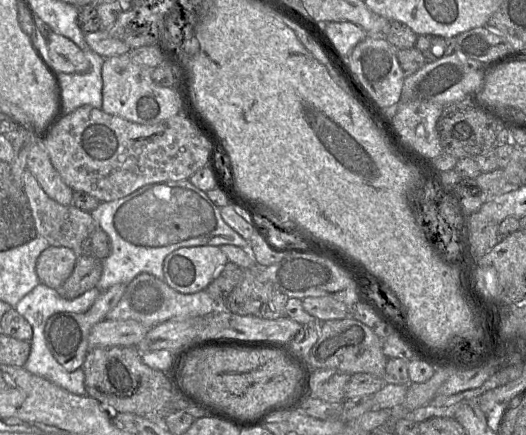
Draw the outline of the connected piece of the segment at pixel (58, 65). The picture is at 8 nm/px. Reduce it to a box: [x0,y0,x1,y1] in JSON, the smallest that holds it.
[48,31,90,73]

